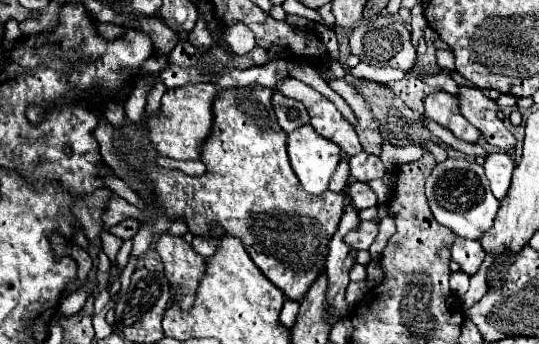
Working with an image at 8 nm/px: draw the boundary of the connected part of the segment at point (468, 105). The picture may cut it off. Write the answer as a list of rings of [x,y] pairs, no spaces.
[[[460,87],[460,109],[462,115],[484,135],[490,145],[504,149],[510,157],[516,155],[516,139],[496,117],[496,101],[482,95],[480,89]]]

